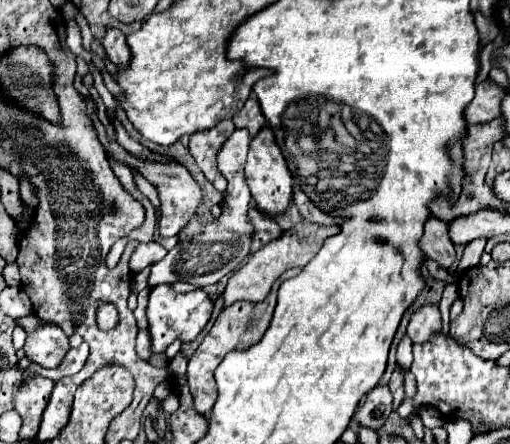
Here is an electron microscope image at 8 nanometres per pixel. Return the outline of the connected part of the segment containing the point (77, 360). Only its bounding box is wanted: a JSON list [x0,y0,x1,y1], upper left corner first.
[26,342,88,382]

